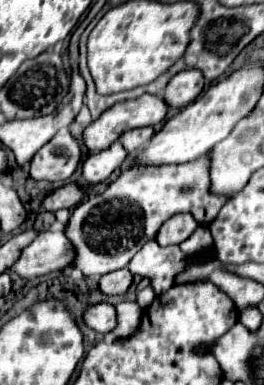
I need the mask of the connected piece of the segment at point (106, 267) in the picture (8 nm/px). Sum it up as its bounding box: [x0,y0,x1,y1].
[65,156,227,278]

